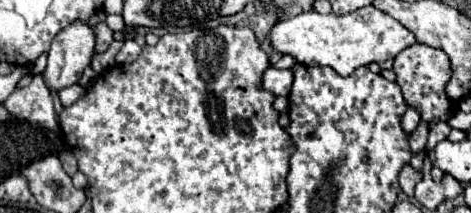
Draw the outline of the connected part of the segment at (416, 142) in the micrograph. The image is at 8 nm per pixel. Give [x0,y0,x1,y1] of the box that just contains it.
[409,122,429,154]

